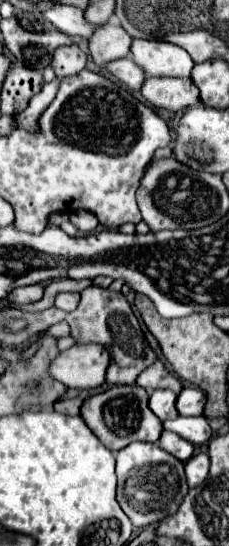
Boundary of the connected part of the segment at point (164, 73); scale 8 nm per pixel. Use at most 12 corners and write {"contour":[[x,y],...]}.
{"contour":[[132,41],[148,77],[190,77],[190,55],[166,41]]}

